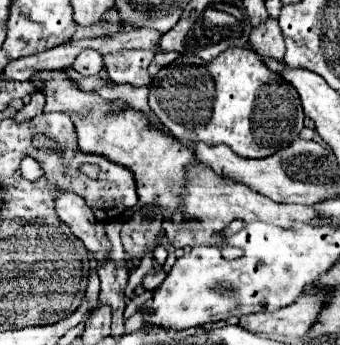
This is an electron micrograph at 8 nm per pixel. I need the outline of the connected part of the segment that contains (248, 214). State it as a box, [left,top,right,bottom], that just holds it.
[32,72,318,248]

